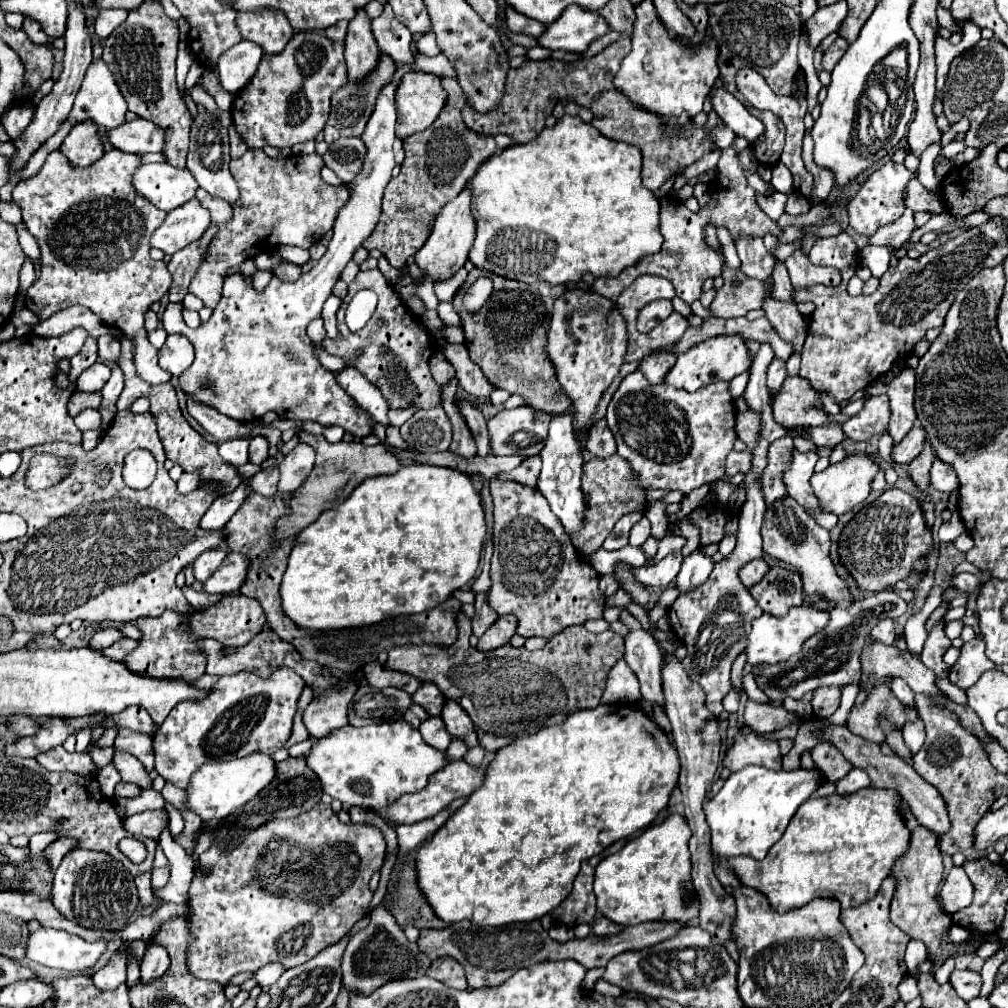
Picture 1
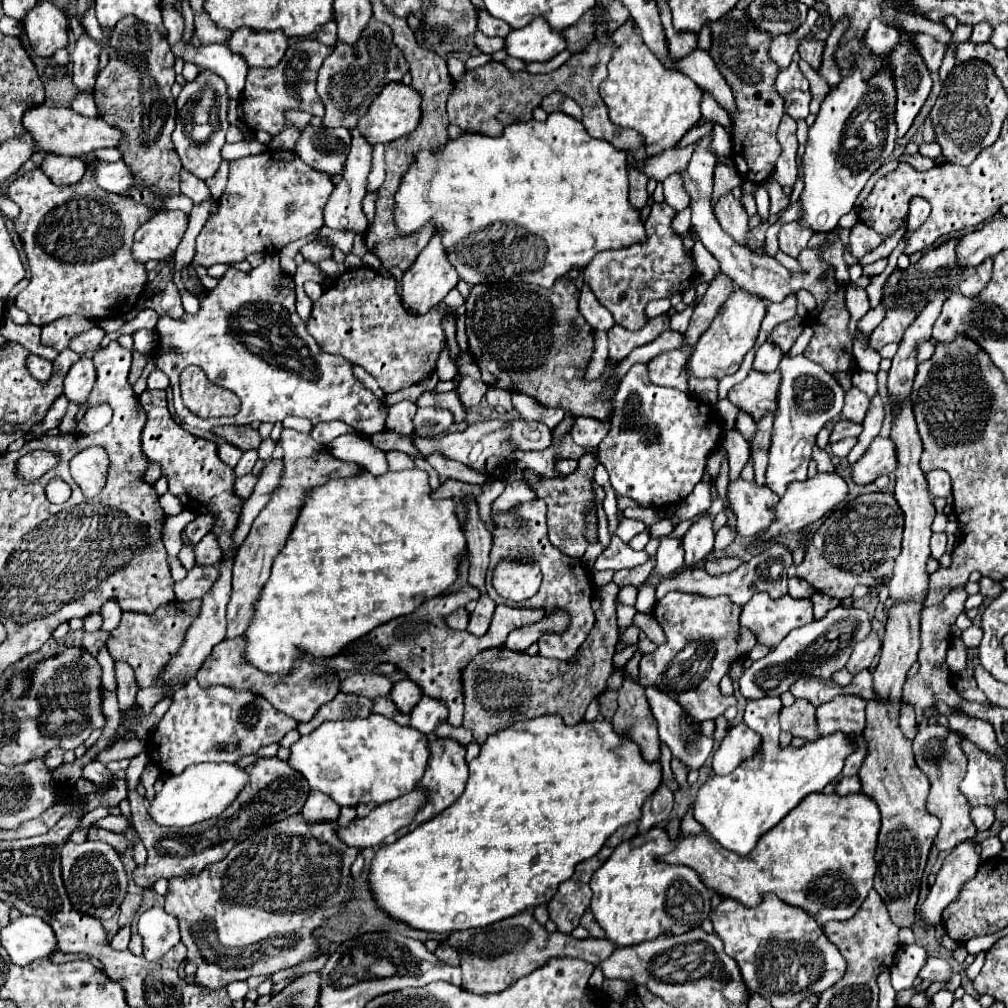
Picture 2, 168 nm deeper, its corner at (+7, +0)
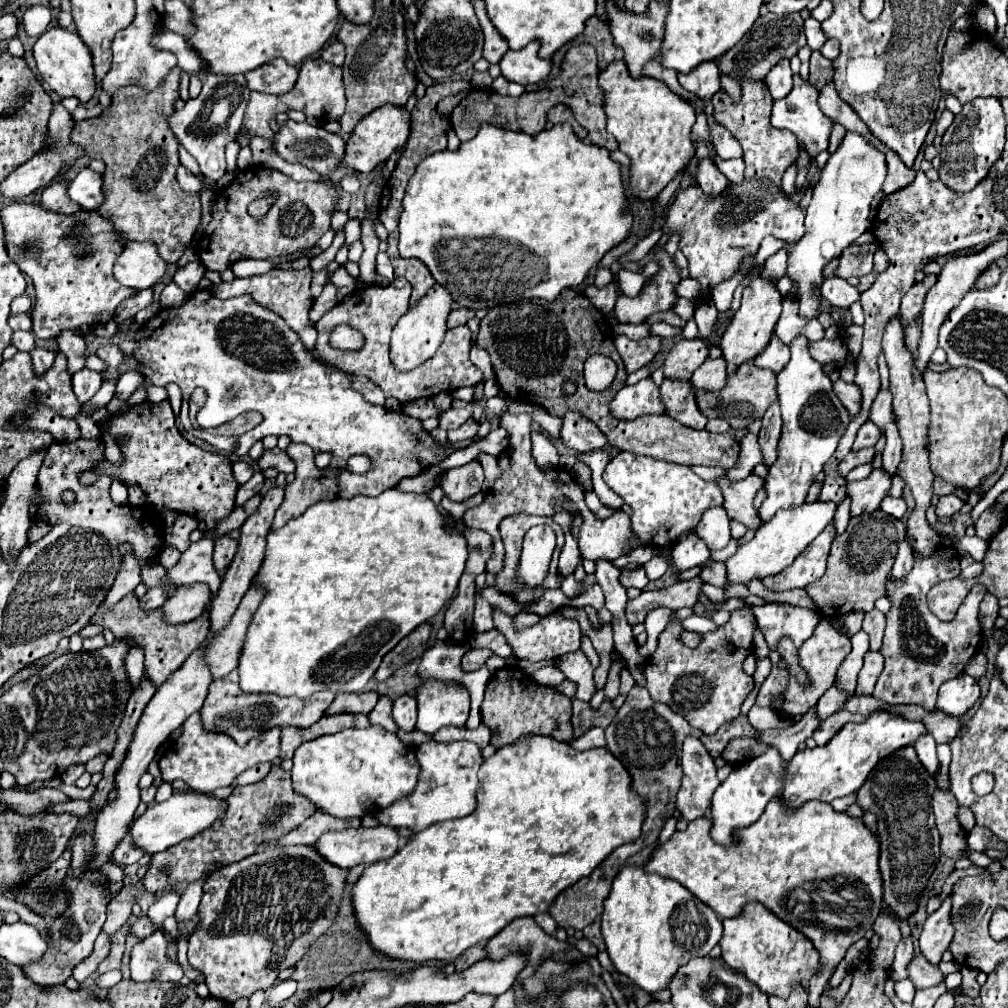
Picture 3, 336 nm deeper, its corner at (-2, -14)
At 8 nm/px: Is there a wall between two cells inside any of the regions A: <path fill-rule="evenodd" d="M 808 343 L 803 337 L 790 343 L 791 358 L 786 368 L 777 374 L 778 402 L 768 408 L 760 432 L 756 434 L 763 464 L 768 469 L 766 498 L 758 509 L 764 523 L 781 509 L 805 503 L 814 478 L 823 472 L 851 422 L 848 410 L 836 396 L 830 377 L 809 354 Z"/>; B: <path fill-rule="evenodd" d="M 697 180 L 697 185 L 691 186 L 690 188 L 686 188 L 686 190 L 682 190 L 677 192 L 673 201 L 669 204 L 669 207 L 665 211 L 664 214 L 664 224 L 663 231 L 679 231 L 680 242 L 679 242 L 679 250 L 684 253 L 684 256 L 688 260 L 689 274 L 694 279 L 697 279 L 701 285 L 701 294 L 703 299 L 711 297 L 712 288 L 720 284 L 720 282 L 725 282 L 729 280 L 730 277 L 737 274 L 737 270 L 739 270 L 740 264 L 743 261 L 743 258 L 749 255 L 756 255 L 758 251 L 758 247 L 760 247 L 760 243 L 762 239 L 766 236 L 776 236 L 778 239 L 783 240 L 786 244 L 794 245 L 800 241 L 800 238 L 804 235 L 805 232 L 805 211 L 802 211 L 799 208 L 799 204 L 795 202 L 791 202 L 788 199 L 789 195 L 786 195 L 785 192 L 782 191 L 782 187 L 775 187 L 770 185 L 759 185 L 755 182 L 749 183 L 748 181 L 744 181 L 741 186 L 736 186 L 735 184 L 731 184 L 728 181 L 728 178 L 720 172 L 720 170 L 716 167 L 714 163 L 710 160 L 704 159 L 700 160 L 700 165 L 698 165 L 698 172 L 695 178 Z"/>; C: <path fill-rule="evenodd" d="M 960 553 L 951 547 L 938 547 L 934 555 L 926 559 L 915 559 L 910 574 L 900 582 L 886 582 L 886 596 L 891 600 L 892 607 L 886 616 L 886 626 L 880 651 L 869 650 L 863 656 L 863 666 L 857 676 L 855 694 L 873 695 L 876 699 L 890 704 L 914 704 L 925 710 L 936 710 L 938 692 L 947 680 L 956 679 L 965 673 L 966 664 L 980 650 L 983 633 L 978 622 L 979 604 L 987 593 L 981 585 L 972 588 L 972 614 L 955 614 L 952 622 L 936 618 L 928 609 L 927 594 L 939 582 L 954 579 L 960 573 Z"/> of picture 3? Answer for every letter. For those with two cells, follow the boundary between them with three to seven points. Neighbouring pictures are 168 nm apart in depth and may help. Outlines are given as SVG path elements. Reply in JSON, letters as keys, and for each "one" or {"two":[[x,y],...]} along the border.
{"A":{"two":[[778,402],[782,425],[776,448],[776,456],[768,469]]},"B":{"two":[[730,183],[727,190],[717,196],[708,195],[697,184]]},"C":{"two":[[880,651],[884,662],[874,684],[873,694]]}}

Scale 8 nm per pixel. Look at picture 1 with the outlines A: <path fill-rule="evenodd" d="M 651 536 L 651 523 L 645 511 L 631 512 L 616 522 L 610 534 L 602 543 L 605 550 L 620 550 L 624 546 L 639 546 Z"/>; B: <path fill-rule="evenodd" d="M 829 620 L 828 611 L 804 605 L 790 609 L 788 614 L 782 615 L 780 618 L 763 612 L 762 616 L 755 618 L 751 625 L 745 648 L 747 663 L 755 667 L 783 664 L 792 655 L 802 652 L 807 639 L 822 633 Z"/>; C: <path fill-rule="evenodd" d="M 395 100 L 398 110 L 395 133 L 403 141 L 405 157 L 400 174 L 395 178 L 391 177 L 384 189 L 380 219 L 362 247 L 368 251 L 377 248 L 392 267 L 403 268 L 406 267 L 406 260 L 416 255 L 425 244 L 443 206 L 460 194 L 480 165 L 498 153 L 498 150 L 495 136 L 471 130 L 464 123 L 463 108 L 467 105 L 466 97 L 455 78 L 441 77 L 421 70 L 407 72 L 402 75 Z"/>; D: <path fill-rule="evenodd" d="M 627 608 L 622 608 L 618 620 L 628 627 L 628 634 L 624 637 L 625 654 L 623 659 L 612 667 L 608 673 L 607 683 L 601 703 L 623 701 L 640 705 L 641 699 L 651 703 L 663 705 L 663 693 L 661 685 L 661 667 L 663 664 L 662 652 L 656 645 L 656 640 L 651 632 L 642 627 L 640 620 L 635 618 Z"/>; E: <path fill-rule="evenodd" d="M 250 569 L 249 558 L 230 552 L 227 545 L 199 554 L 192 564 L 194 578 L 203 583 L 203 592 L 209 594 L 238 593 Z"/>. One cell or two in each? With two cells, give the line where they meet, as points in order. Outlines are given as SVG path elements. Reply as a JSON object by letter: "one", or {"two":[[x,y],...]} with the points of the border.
{"A":{"two":[[644,515],[629,529],[629,543]]},"B":"one","C":{"two":[[441,77],[446,100],[439,114],[427,128],[402,140]]},"D":{"two":[[624,659],[627,667],[637,679],[642,698]]},"E":{"two":[[230,552],[217,568],[202,582]]}}

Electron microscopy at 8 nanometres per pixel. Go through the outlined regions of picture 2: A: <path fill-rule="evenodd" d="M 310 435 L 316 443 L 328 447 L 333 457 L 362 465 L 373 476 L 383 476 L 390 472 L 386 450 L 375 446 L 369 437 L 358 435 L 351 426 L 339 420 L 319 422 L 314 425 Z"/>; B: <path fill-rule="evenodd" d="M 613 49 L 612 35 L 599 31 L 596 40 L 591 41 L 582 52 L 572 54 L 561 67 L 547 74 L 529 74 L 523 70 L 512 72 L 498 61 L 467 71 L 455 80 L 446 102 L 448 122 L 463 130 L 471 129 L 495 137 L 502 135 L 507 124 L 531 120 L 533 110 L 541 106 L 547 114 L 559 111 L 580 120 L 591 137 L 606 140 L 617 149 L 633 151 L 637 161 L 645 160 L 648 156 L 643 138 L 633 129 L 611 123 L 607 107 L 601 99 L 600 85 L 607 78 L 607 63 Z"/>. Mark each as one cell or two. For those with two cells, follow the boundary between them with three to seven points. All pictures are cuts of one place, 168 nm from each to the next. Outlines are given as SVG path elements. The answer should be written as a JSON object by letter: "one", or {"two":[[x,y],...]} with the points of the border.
{"A":{"two":[[355,433],[343,433],[335,437],[328,446]]},"B":{"two":[[540,105],[539,103],[549,93],[559,91],[570,97],[580,107],[581,120]]}}

